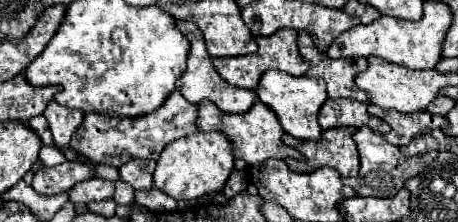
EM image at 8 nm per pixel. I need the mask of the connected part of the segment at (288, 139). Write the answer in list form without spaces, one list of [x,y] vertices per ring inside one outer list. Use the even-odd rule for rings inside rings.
[[[352,128],[324,130],[318,142],[296,140],[290,134],[284,134],[282,142],[286,146],[294,146],[304,156],[304,160],[300,162],[292,158],[284,160],[288,168],[294,172],[310,172],[322,166],[330,166],[338,170],[340,176],[358,176],[360,158],[358,158],[356,144],[352,140]]]

